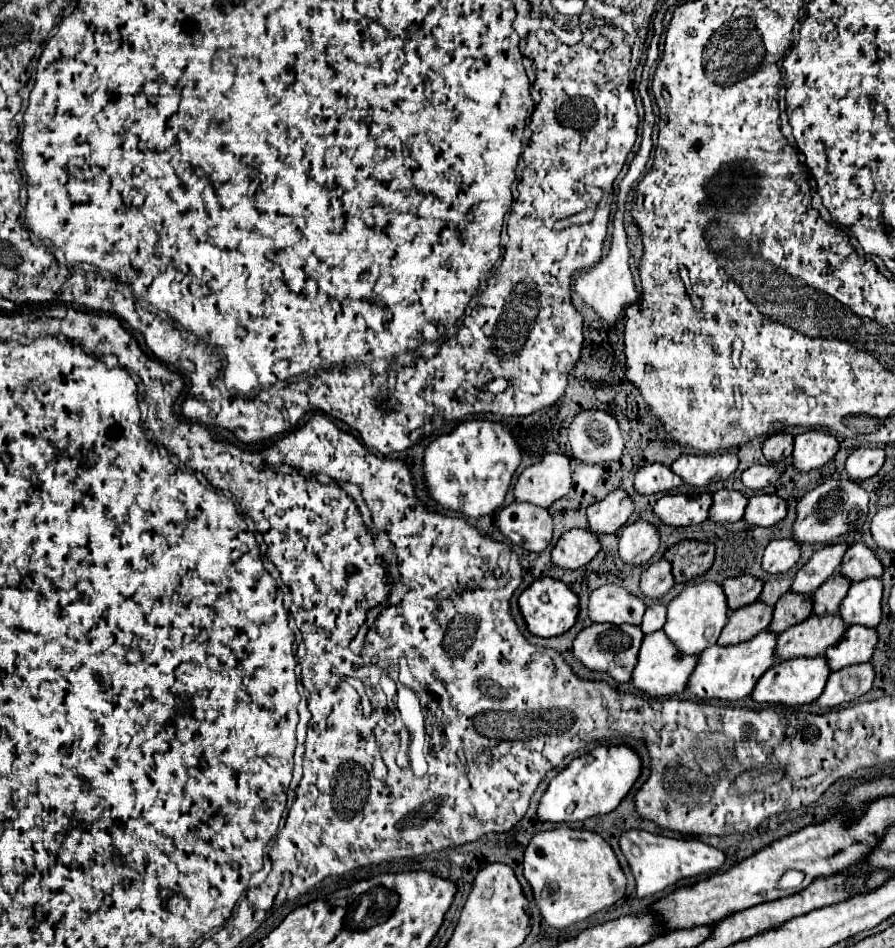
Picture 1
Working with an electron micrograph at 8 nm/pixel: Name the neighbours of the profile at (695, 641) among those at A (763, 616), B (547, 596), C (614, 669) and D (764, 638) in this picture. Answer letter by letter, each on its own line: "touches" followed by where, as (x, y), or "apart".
A: touches (723, 627)
B: apart
C: apart
D: touches (707, 648)

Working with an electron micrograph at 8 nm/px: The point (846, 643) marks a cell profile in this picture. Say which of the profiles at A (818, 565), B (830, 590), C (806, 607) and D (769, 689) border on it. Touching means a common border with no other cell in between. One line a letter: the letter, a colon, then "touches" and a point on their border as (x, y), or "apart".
A: apart
B: apart
C: apart
D: touches (828, 663)

